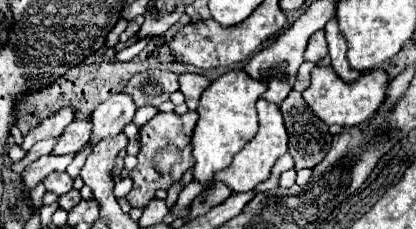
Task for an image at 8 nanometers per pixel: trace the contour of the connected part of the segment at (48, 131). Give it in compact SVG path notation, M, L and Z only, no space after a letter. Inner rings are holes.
M61 108L59 112L55 112L53 116L45 118L41 124L33 126L29 130L29 134L25 136L25 142L23 142L23 150L29 150L35 142L43 140L45 138L58 138L59 134L63 132L63 128L73 122L75 118L75 108Z

